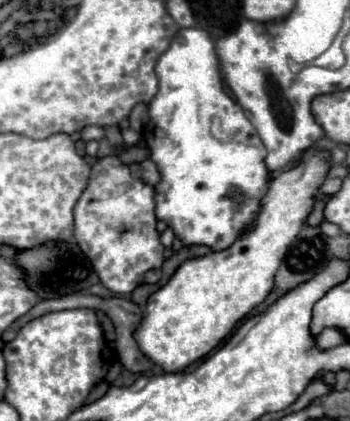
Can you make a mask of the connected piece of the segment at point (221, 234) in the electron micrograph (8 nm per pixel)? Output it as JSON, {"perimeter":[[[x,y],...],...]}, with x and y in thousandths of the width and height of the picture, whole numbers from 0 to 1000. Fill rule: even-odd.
{"perimeter":[[[517,67],[494,86],[477,124],[454,138],[443,171],[454,181],[454,219],[426,247],[426,290],[414,299],[431,380],[460,409],[460,432],[443,442],[443,508],[500,546],[523,580],[586,580],[609,594],[637,594],[689,561],[689,551],[723,527],[729,508],[740,504],[740,475],[769,442],[769,404],[746,375],[746,366],[757,366],[763,356],[734,323],[734,309],[694,271],[689,252],[637,219],[614,109],[580,67]],[[614,280],[631,285],[631,309],[654,318],[654,333],[626,333],[620,323],[609,323],[603,299]]]}

